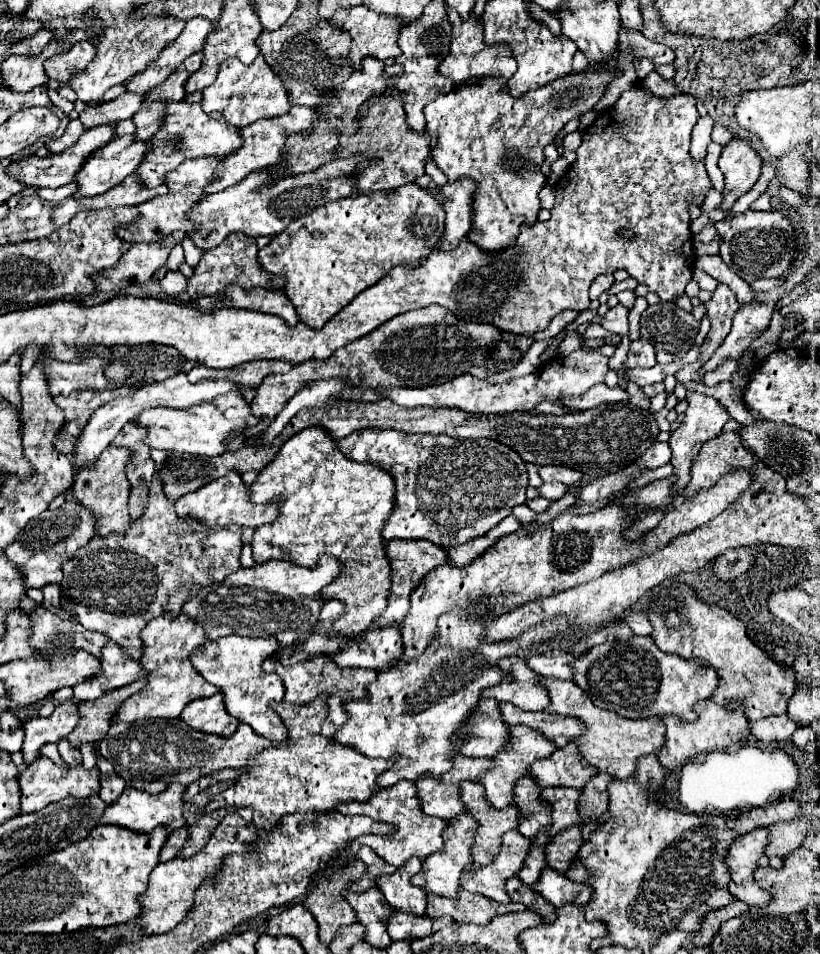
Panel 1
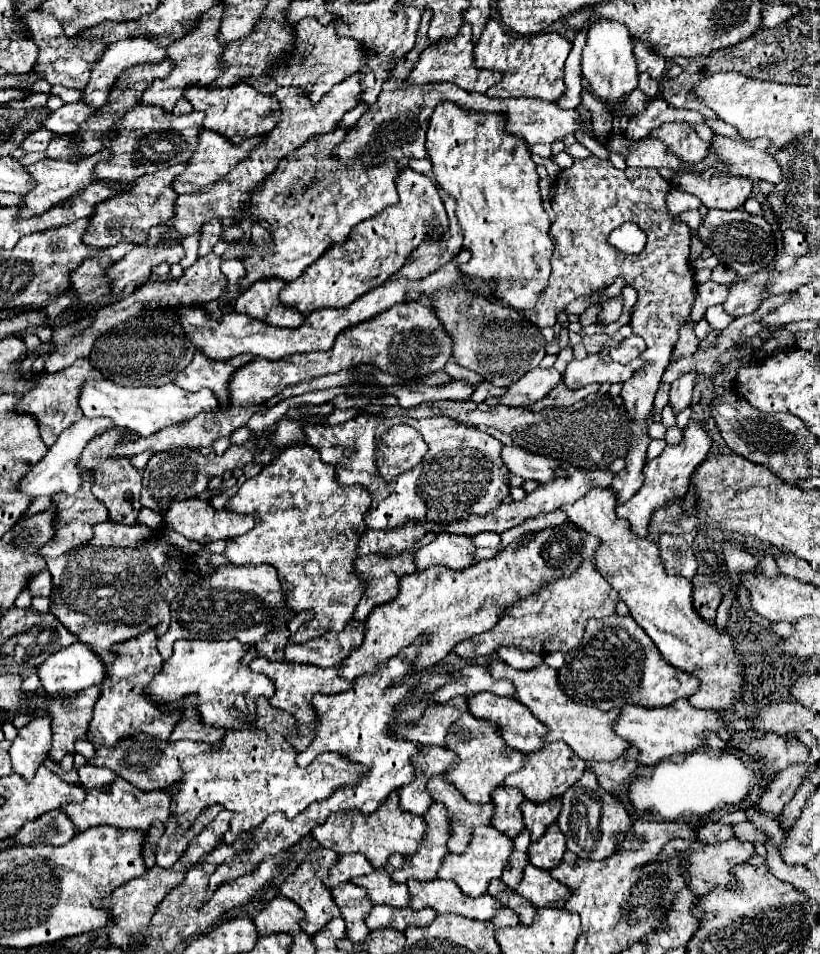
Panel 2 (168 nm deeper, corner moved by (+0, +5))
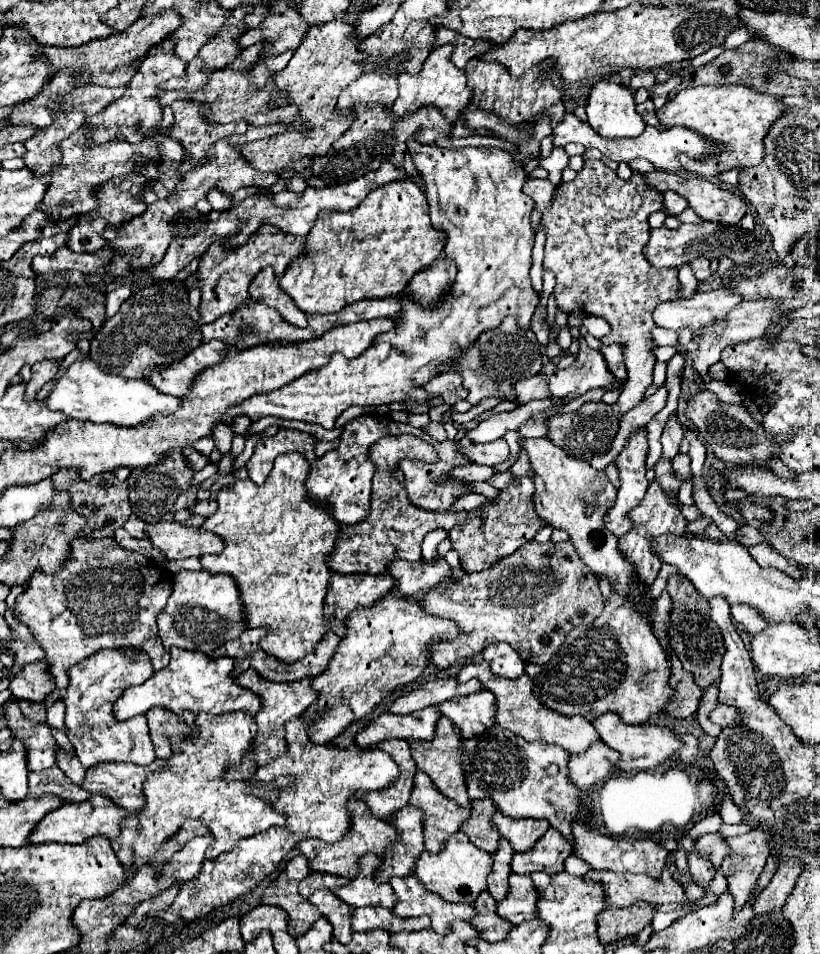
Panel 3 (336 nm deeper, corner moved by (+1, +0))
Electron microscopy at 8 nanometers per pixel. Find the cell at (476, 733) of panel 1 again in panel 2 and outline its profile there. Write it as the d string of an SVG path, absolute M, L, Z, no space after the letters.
M453 697L447 703L441 703L437 707L429 707L415 727L397 727L395 735L409 739L417 745L437 745L445 747L445 737L449 733L449 727L463 715L469 713L469 705L465 703L465 697Z

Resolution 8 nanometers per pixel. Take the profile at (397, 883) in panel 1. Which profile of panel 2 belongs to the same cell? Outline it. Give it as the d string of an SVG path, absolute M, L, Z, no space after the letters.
M393 853L385 867L377 869L369 875L353 879L353 883L365 887L367 893L369 893L369 899L375 905L385 903L385 905L391 905L391 907L409 907L411 895L409 895L407 883L395 883L391 879L391 873L395 869L403 869L403 867L405 867L405 855Z

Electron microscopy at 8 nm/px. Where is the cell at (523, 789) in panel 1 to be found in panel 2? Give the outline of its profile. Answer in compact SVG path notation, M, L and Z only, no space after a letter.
M505 785L497 787L491 797L495 805L493 827L515 839L525 827L521 819L521 801L525 801L525 797L515 787L505 787Z

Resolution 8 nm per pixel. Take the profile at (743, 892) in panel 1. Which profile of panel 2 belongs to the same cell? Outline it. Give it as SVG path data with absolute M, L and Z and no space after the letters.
M735 837L727 839L727 841L719 841L713 845L699 845L699 843L689 843L689 841L681 841L679 839L671 839L659 859L669 857L673 851L689 851L689 857L685 857L685 877L687 877L687 885L695 895L705 895L705 891L713 891L713 887L725 887L729 891L733 891L733 887L737 887L737 879L733 879L731 869L739 863L745 863L749 857L755 855L755 845L749 841L739 841Z

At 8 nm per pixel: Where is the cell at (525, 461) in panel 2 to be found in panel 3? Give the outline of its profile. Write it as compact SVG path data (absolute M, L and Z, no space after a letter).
M504 438L494 440L494 442L486 442L486 444L470 444L470 446L458 444L456 452L462 454L472 464L494 466L494 464L508 460L508 444Z

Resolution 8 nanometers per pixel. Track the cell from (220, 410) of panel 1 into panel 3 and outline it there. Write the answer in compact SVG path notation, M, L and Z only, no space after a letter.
M80 358L74 364L70 364L58 380L52 380L52 390L48 392L44 402L50 410L60 410L76 420L136 426L138 422L152 418L154 414L172 414L178 408L180 398L162 394L144 380L106 374L94 360Z

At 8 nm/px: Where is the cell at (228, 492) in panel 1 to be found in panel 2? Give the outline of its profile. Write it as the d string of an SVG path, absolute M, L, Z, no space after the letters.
M193 497L193 499L185 499L181 503L169 503L169 509L165 511L165 523L173 531L185 535L187 539L193 539L199 543L211 543L217 539L237 537L237 535L247 533L255 525L255 519L253 519L253 515L237 515L235 511L229 511L229 509L213 509L209 501Z

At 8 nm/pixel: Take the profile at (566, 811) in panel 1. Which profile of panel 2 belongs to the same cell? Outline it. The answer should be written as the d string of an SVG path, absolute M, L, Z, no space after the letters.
M561 797L549 799L545 803L523 801L521 811L523 811L525 827L531 831L531 841L537 841L537 839L541 839L545 829L557 821L557 817L561 813Z

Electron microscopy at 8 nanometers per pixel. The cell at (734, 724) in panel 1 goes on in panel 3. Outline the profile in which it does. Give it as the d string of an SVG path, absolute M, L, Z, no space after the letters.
M602 714L600 718L592 720L592 726L600 734L600 740L610 746L612 750L620 752L620 760L616 762L616 768L622 772L640 772L640 770L650 770L656 768L664 762L668 762L674 752L682 746L678 740L678 734L674 734L670 728L660 728L660 726L634 726L634 724L622 724L618 714Z

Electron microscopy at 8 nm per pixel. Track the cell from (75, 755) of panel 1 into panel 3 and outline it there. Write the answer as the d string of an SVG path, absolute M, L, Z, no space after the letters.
M100 650L88 660L82 660L78 668L70 670L70 686L64 692L64 696L68 696L64 724L68 728L68 740L84 768L100 762L132 762L138 766L148 766L156 760L146 718L136 716L126 722L118 722L112 714L112 704L124 692L124 688L146 682L152 672L154 670L148 656L144 656L144 652L140 652L140 656L132 656L130 650Z

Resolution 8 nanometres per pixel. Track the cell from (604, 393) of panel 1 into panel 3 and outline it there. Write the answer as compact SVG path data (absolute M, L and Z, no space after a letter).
M532 400L524 406L518 406L516 410L510 412L500 412L490 416L488 420L480 422L478 428L468 430L466 438L472 442L492 442L502 438L508 430L518 430L520 424L524 424L528 418L544 412L544 410L552 410L556 408L556 404L552 400Z

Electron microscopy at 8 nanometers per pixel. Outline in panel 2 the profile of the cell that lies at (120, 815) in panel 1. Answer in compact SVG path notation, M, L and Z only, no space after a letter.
M117 777L113 785L105 789L95 789L87 793L87 799L83 803L67 803L61 805L61 809L71 817L77 831L85 831L89 827L97 825L113 825L121 829L141 829L147 831L153 821L167 821L169 819L169 807L171 807L171 795L167 791L137 791L131 783L125 783L125 779Z

